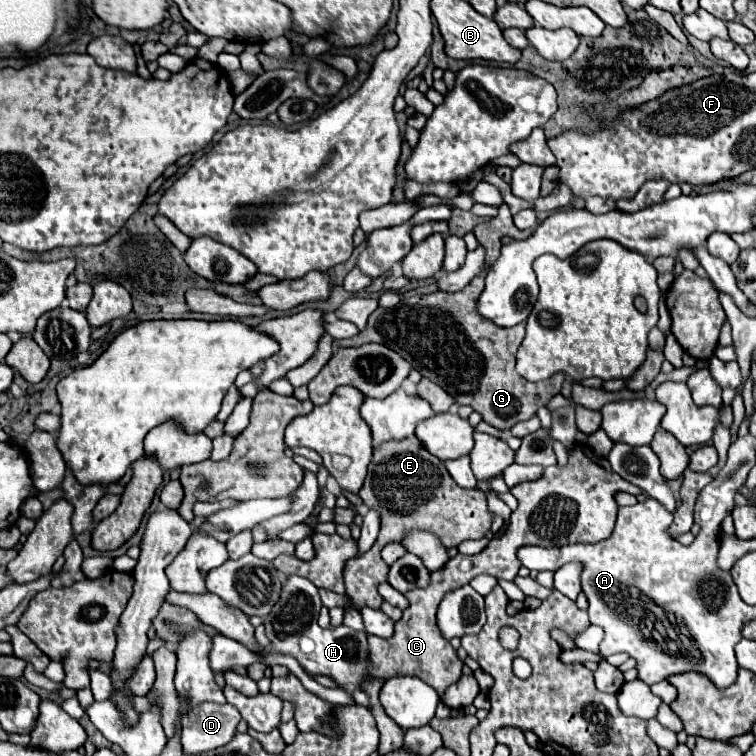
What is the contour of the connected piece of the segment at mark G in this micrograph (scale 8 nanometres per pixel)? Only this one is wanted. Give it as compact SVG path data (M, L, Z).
M476 276L464 290L460 292L432 292L432 294L418 294L412 298L404 298L398 306L394 308L376 308L372 316L368 318L366 328L348 340L338 340L338 346L362 346L368 342L380 342L402 354L406 360L412 362L412 366L426 378L434 380L440 384L448 394L454 396L458 404L468 404L472 406L484 422L498 430L512 428L516 422L528 420L536 414L540 406L546 406L552 396L556 396L562 388L564 374L558 372L552 378L544 382L528 382L514 370L516 362L516 350L524 338L526 332L526 322L520 322L518 326L512 328L502 328L494 326L492 322L486 322L478 314L478 294L482 294L484 286L484 276Z

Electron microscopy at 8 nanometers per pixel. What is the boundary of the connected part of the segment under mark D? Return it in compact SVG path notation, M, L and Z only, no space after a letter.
M202 702L182 718L184 754L200 754L220 748L232 740L240 714L230 704Z

